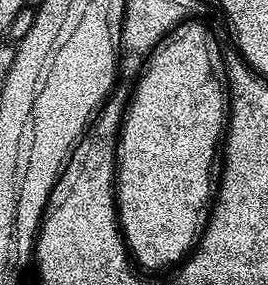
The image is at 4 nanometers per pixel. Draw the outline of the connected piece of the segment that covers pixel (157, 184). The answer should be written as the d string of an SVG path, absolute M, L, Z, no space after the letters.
M198 18L183 20L155 45L133 85L116 149L118 223L129 255L144 267L181 265L197 245L212 207L216 161L227 124L228 81L224 49L218 45L215 29L209 23Z

